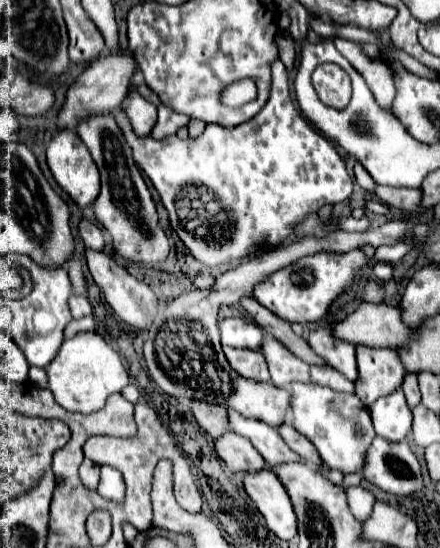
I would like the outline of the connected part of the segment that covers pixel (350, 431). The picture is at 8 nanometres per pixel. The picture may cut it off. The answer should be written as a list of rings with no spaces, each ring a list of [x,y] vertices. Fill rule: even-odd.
[[[293,383],[291,411],[287,411],[287,417],[295,431],[305,435],[315,445],[327,467],[339,469],[345,475],[363,469],[363,457],[375,437],[375,429],[369,409],[363,407],[355,393],[341,393],[315,383]]]

